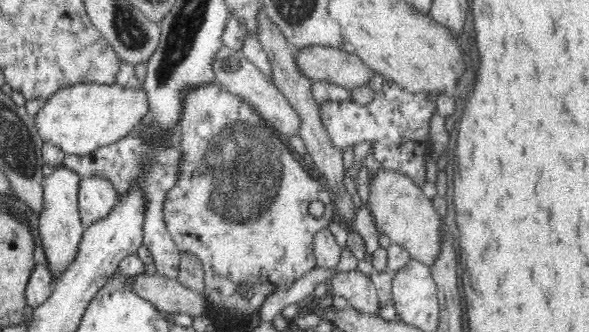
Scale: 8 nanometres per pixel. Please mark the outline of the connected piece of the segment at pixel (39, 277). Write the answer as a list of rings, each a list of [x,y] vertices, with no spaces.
[[[35,245],[33,249],[35,266],[30,274],[25,287],[26,303],[31,308],[40,307],[54,291],[54,280],[51,273],[44,266],[44,255],[40,253],[40,245]]]

